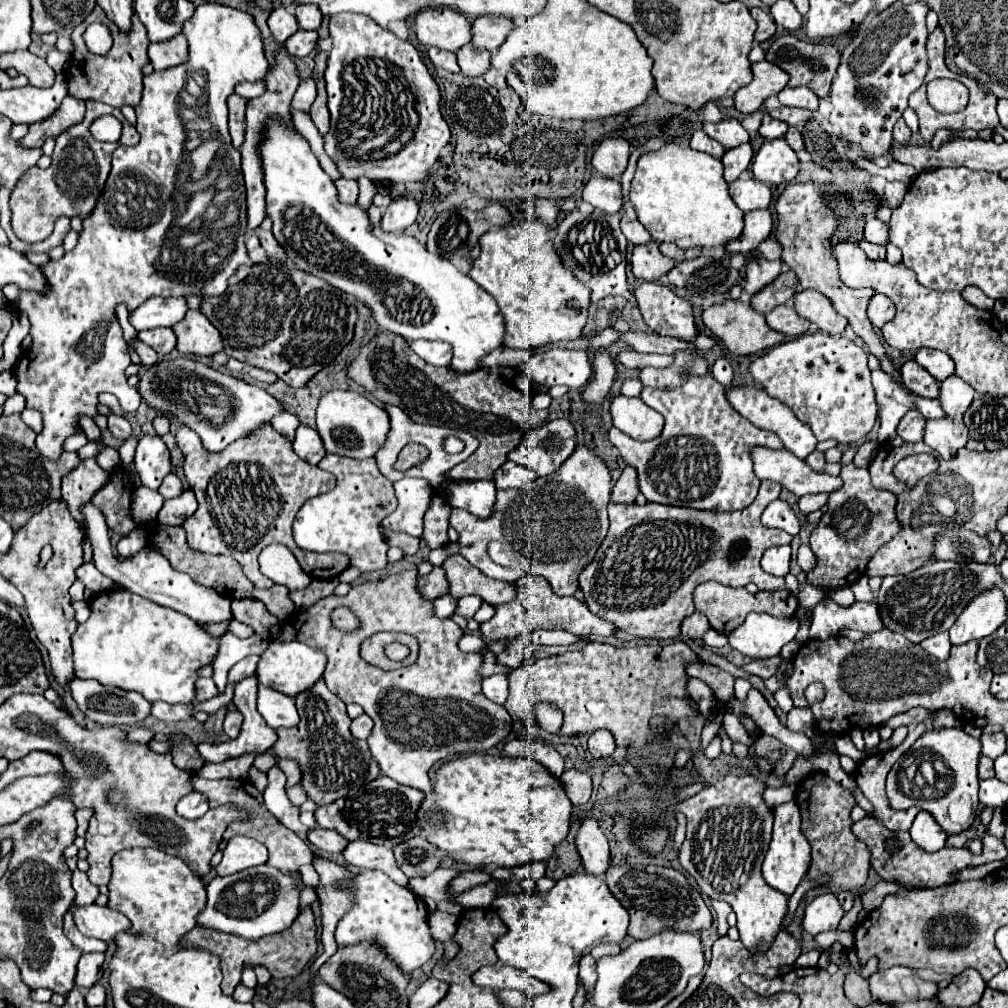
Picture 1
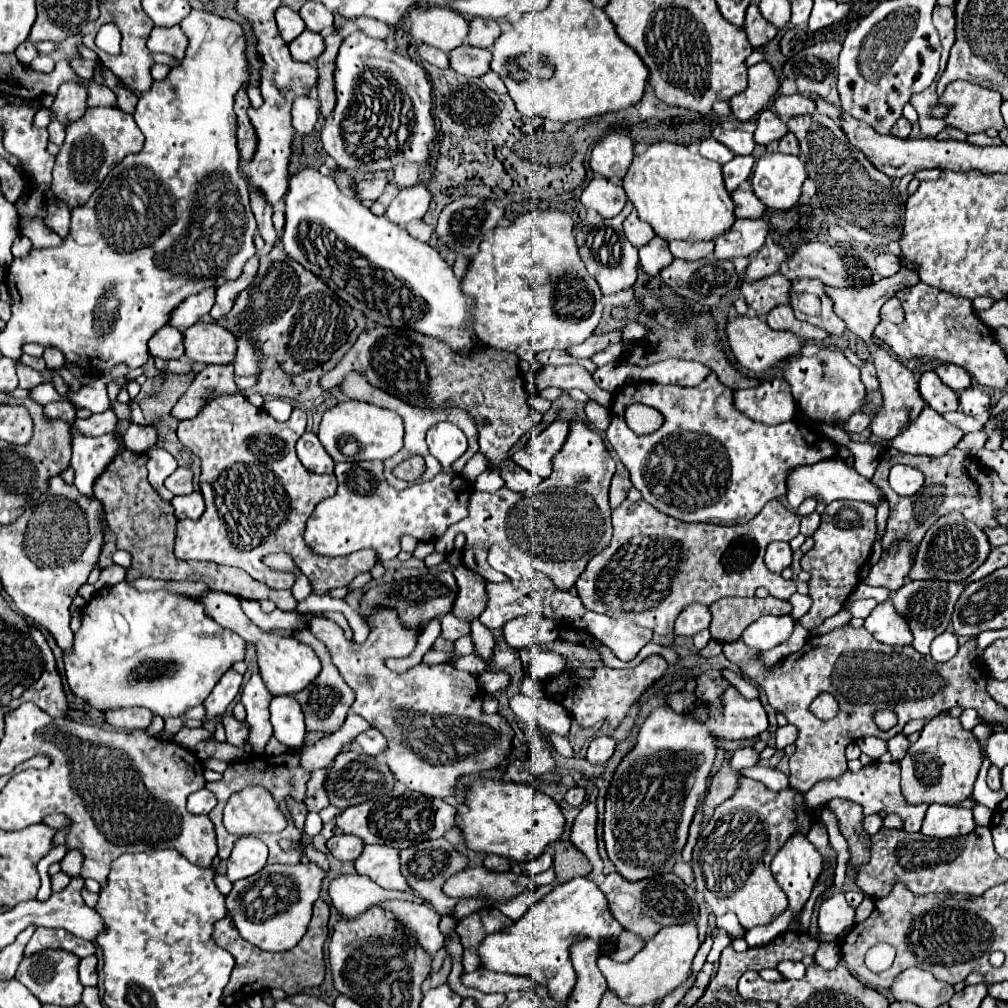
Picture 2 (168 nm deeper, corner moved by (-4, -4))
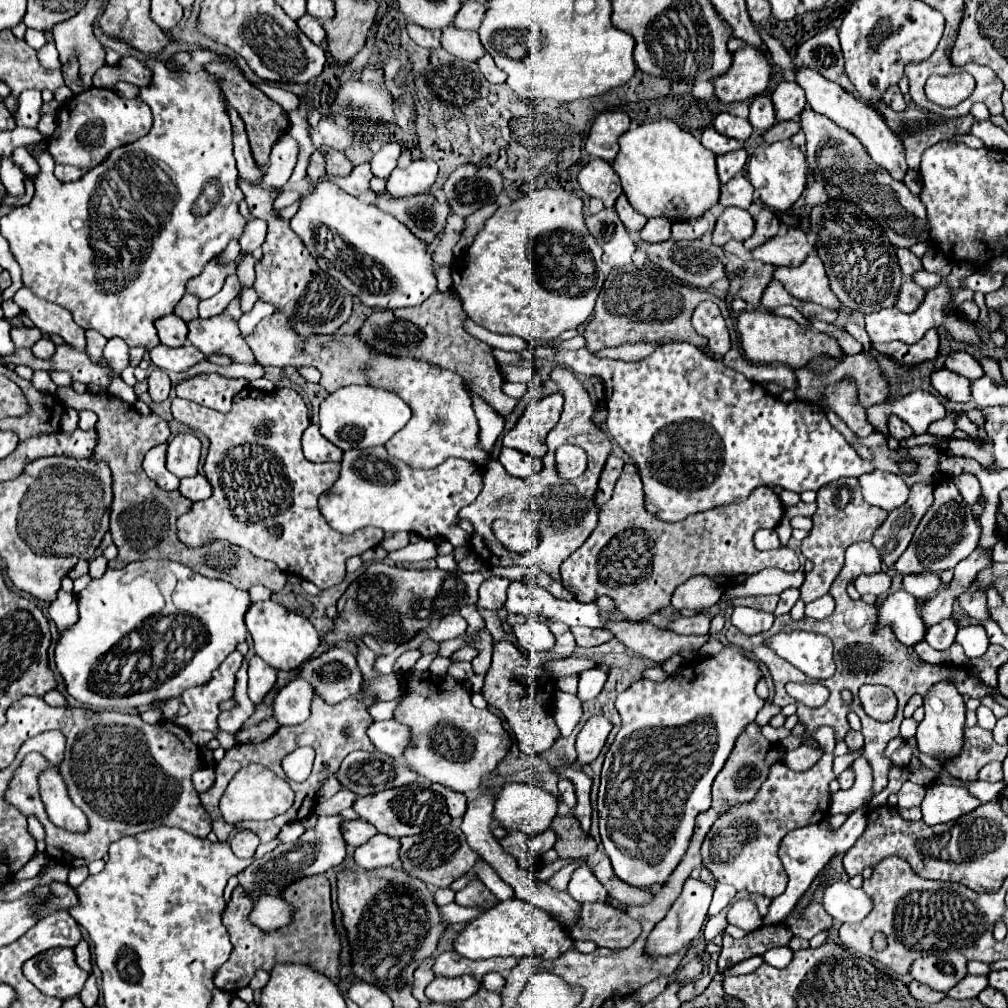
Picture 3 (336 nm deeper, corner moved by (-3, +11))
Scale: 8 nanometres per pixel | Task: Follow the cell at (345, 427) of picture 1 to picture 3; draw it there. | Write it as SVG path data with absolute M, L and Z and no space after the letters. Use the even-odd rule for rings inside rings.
M345 386L329 394L319 408L321 434L339 446L341 450L369 448L387 444L387 440L397 434L411 418L411 408L393 392L373 386Z

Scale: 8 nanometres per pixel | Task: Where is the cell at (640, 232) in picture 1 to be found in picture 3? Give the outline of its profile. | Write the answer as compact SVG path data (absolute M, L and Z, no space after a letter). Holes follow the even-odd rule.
M621 194L621 196L617 198L615 208L617 208L617 214L619 214L621 222L625 224L625 228L627 228L629 232L639 232L639 230L645 226L647 218L645 218L643 214L639 214L639 212L633 210L633 206L629 204L629 200L627 200L625 194Z

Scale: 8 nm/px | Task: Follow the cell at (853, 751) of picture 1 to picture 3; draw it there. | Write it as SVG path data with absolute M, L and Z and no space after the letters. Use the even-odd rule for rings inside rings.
M844 741L836 745L833 754L823 754L821 760L805 772L793 772L783 762L773 764L765 784L761 784L757 796L749 804L733 804L733 808L725 810L719 820L715 820L701 844L701 856L717 882L731 884L737 892L747 890L765 898L777 898L785 892L787 874L777 856L779 842L787 832L821 822L827 816L829 782L835 780L833 759L849 753Z

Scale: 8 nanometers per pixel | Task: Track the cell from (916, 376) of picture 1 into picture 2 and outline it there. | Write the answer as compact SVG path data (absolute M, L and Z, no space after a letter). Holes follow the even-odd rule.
M928 371L920 377L920 393L924 401L938 413L958 411L958 395L940 381L934 371Z

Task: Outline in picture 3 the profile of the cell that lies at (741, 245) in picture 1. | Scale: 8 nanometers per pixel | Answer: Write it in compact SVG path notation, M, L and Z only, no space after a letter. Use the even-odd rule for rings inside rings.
M725 208L717 218L717 226L713 230L713 244L723 246L729 240L747 240L753 236L753 216L741 208Z

